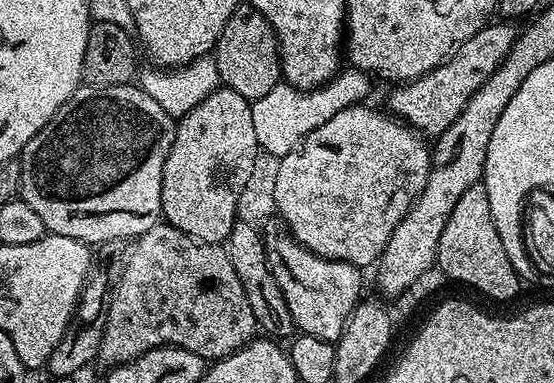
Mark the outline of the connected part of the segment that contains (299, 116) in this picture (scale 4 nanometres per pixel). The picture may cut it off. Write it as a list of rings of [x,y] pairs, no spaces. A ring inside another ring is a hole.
[[[354,69],[340,70],[338,75],[334,75],[328,83],[322,83],[312,91],[302,91],[286,81],[281,81],[265,93],[265,97],[254,100],[251,104],[253,113],[253,130],[257,133],[257,141],[264,152],[267,151],[274,157],[282,157],[297,149],[303,140],[309,137],[329,117],[337,117],[341,109],[362,104],[363,99],[371,91],[372,76],[366,71],[356,71]]]

